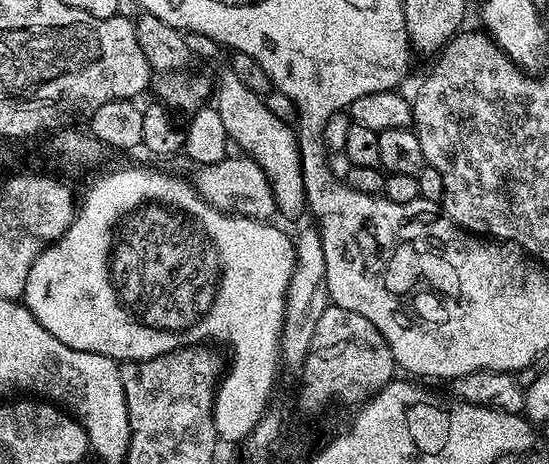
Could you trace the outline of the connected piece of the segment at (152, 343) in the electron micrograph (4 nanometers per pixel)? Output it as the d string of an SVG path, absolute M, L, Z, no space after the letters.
M124 168L121 172L108 172L105 176L98 177L96 184L85 190L84 200L82 196L76 216L72 219L72 225L68 227L66 234L52 241L34 262L22 300L34 314L34 318L38 318L42 327L50 330L50 334L54 334L58 342L74 350L109 356L111 360L117 362L158 358L167 352L177 352L179 348L216 342L212 340L221 340L222 343L228 344L229 350L232 351L232 360L230 356L230 363L216 390L216 401L212 407L214 426L221 441L244 442L259 422L260 416L265 415L269 407L268 399L276 388L276 375L282 371L280 332L283 330L287 288L295 269L296 254L293 237L291 235L288 237L282 229L275 228L274 225L272 222L251 220L245 216L228 216L204 201L187 179L179 180L178 177L171 176L168 172L159 172L156 168Z

